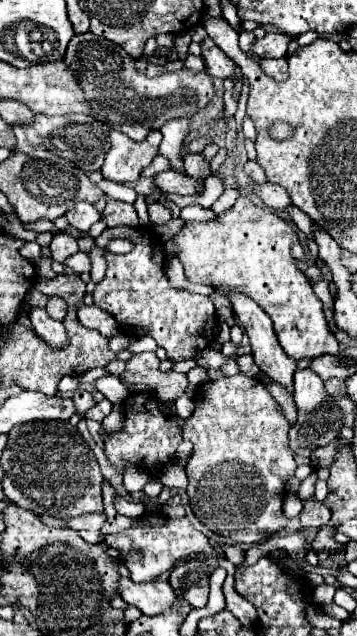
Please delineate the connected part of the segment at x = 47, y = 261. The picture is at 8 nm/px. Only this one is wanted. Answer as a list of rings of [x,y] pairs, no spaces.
[[[44,257],[38,262],[36,266],[36,273],[38,277],[52,279],[57,276],[57,274],[51,268],[51,258]]]

